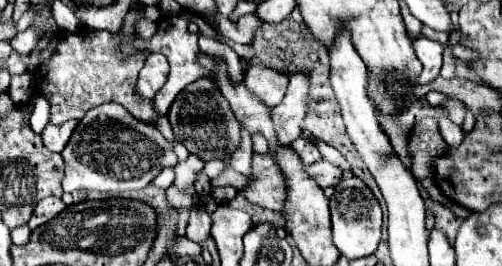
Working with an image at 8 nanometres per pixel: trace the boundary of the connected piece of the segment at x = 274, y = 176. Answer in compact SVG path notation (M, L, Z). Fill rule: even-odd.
M252 153L252 179L238 193L250 203L280 213L280 203L284 203L284 175L276 171L270 155Z

